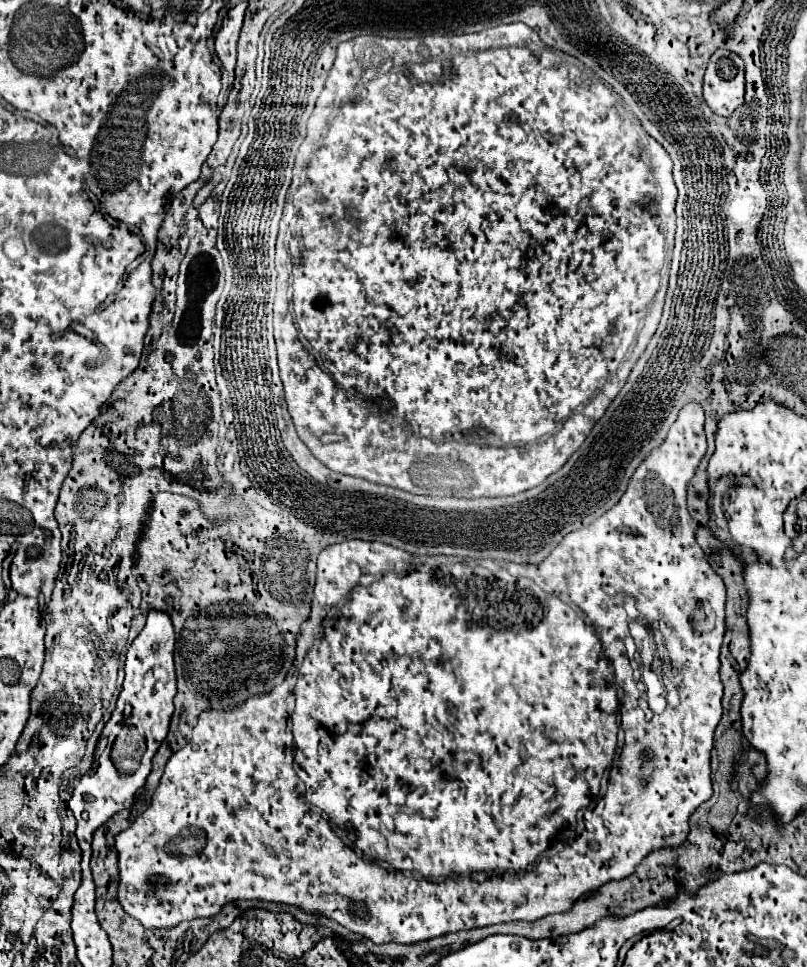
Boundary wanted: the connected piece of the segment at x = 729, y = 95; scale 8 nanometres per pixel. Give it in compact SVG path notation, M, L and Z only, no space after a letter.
M728 49L712 53L704 75L704 99L708 107L726 117L744 103L744 71L742 57Z

